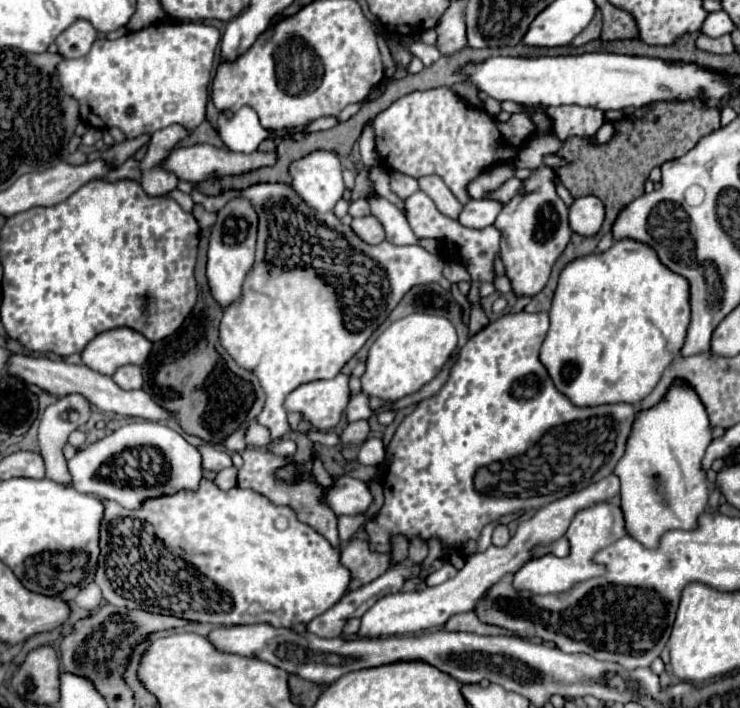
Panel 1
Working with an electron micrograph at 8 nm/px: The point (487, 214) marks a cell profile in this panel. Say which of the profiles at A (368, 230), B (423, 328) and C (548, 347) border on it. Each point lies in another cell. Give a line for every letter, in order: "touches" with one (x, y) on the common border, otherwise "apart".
A: apart
B: apart
C: apart

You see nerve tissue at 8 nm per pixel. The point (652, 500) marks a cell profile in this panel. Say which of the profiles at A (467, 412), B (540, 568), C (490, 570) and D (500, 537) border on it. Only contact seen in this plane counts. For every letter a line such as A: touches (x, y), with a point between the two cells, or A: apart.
A: touches (626, 441)
B: touches (622, 517)
C: touches (619, 483)
D: apart

